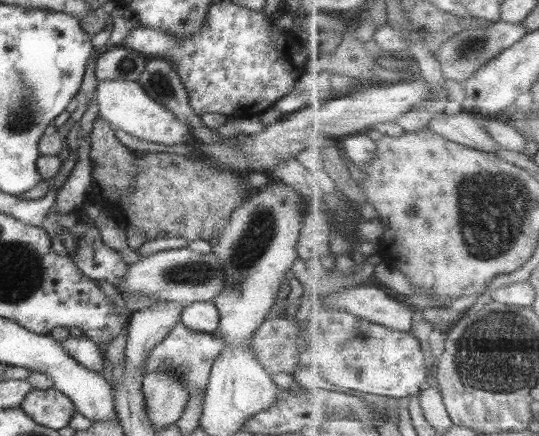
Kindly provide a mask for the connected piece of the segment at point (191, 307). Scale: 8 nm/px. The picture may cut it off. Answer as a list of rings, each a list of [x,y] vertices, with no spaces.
[[[198,301],[182,307],[179,321],[195,331],[213,333],[218,329],[220,315],[211,301]]]

